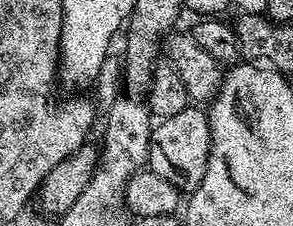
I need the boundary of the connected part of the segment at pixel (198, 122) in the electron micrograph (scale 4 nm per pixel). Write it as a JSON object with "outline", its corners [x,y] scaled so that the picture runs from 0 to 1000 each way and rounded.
{"outline":[[[642,473],[614,491],[614,509],[556,518],[512,580],[509,761],[546,774],[546,792],[567,792],[635,863],[683,827],[696,765],[710,757],[710,686],[724,633],[713,513],[676,482],[686,478]]]}

